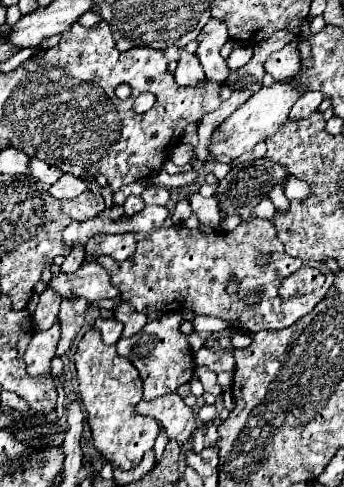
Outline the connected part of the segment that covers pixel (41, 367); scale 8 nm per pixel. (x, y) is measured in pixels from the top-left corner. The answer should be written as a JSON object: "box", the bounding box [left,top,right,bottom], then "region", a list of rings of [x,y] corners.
{"box":[25,323,59,379],"region":[[[55,323],[47,331],[35,331],[35,335],[31,337],[25,351],[25,365],[27,373],[35,375],[35,379],[49,375],[51,359],[55,357],[55,349],[59,343],[59,333],[59,323]]]}

